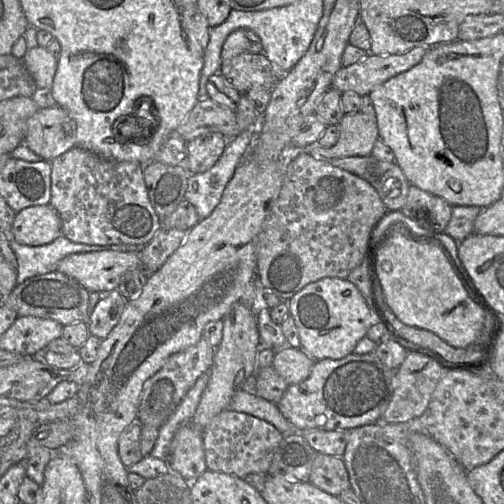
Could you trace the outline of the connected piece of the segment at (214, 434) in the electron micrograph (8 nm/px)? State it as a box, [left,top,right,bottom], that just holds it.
[203,409,284,477]

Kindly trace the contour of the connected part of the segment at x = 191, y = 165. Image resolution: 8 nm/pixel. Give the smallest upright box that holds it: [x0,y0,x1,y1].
[187,132,227,173]

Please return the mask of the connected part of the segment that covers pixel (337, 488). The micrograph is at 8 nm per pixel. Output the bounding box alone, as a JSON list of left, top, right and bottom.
[309,453,351,496]

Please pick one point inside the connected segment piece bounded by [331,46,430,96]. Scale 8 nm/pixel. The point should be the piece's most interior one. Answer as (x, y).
(362, 77)

